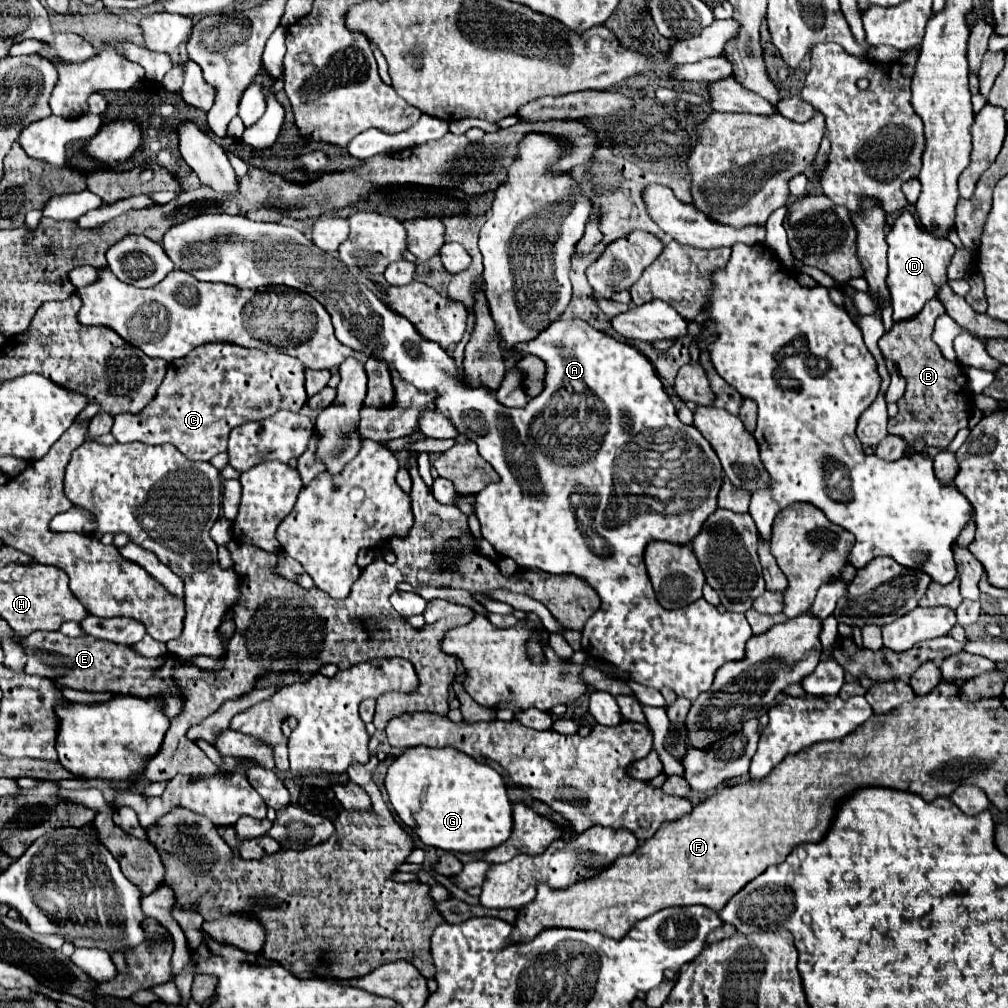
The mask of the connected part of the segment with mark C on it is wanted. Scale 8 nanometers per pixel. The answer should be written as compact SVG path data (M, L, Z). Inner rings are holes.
M207 343L197 347L189 355L169 363L169 369L157 391L157 397L139 413L115 415L111 433L117 441L141 441L149 445L175 445L191 461L211 461L217 453L227 451L227 439L231 429L249 423L263 421L275 415L279 409L301 411L307 401L303 363L287 353L263 353L259 349L245 349L233 343Z

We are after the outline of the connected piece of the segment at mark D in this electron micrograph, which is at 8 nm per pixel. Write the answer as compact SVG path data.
M901 211L895 217L891 229L887 229L887 245L889 245L889 277L887 283L891 287L891 307L893 321L907 321L915 317L923 305L935 297L939 285L947 279L945 271L956 251L949 239L935 239L929 231L919 227L917 219L909 211Z

